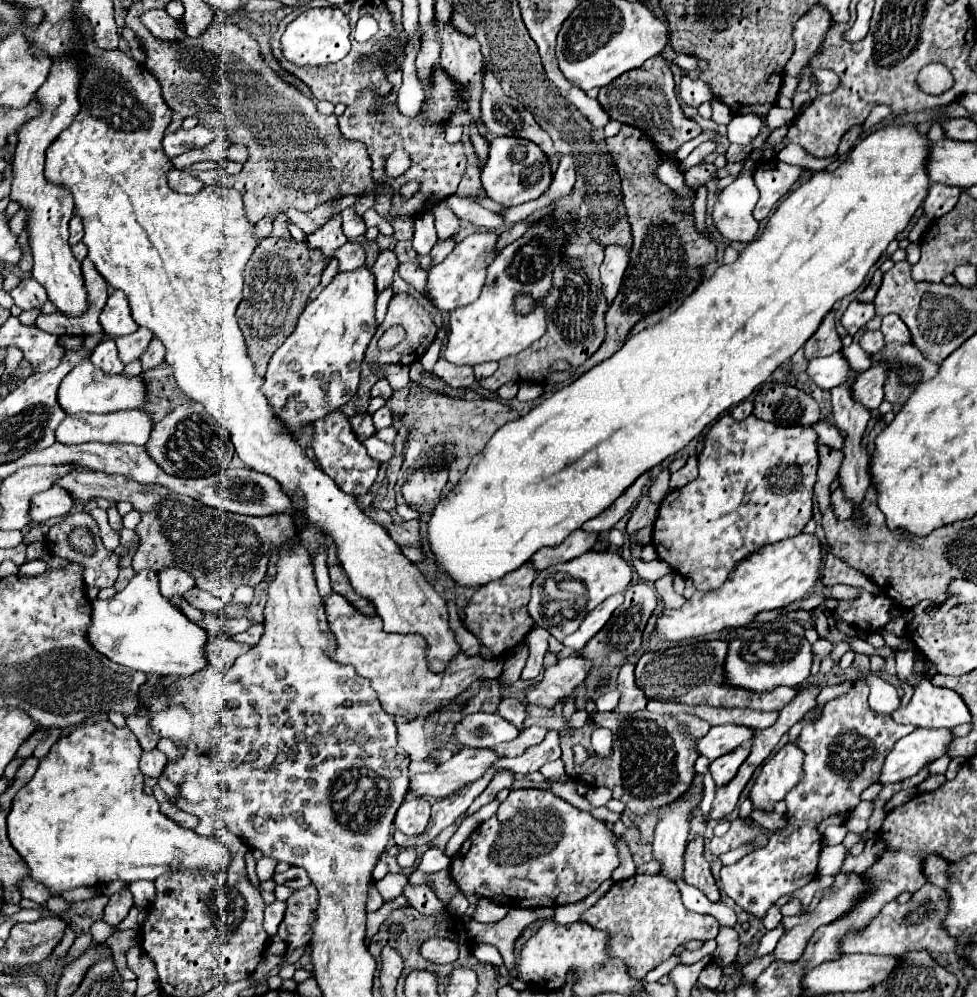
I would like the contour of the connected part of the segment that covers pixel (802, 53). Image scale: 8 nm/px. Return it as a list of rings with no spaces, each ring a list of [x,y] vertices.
[[[814,4],[798,22],[794,28],[794,54],[788,60],[784,72],[790,76],[796,76],[804,66],[808,66],[808,60],[816,54],[816,50],[822,44],[822,38],[826,30],[830,28],[828,12],[820,8],[820,4]]]

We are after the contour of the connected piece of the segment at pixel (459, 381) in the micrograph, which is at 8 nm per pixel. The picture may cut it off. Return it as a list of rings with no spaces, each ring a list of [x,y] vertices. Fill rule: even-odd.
[[[440,358],[436,362],[436,366],[432,368],[432,372],[436,376],[440,376],[448,386],[454,386],[454,388],[468,388],[476,380],[472,366],[448,364],[448,360],[444,360],[444,358]]]

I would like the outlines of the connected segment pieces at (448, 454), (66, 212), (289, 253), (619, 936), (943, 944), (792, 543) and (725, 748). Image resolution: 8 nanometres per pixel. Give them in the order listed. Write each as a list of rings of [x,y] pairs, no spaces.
[[[418,382],[410,386],[410,394],[406,398],[406,410],[402,414],[402,424],[410,430],[408,440],[404,444],[404,464],[396,482],[396,502],[404,504],[402,486],[410,472],[438,472],[448,470],[448,484],[444,488],[444,496],[458,484],[462,474],[468,470],[472,458],[482,452],[484,444],[494,436],[494,432],[510,420],[518,420],[520,414],[498,400],[454,400],[446,394],[430,390]]]
[[[68,60],[52,66],[48,84],[44,84],[44,90],[38,90],[38,100],[42,100],[44,114],[24,124],[18,132],[18,144],[12,160],[12,192],[10,192],[10,200],[18,202],[20,208],[28,212],[26,228],[34,258],[32,278],[46,288],[48,298],[56,304],[56,308],[70,316],[80,316],[86,310],[86,290],[80,272],[80,262],[74,258],[68,246],[68,220],[72,216],[74,200],[70,192],[64,192],[60,186],[54,186],[44,178],[44,152],[48,144],[52,144],[52,140],[76,116],[78,84],[80,84],[78,66],[74,66]]]
[[[266,238],[254,248],[250,262],[244,268],[244,298],[236,318],[244,332],[248,352],[256,362],[256,374],[262,376],[276,348],[292,334],[298,316],[308,306],[310,292],[318,286],[326,260],[318,250],[310,250],[306,242]]]
[[[636,874],[628,880],[616,882],[592,908],[580,916],[580,920],[598,930],[606,930],[612,936],[610,954],[622,958],[630,974],[638,980],[660,966],[680,944],[688,940],[706,942],[718,936],[716,918],[686,910],[676,894],[676,884],[662,874]]]
[[[924,884],[918,892],[912,894],[912,898],[906,904],[890,902],[886,904],[880,914],[862,930],[856,934],[850,934],[842,940],[842,952],[864,952],[864,954],[894,954],[902,956],[910,950],[928,950],[928,952],[956,952],[958,944],[948,936],[948,932],[942,932],[942,922],[948,912],[948,892],[944,888],[936,888],[934,884]]]
[[[798,534],[776,544],[768,544],[764,550],[744,558],[730,572],[722,588],[712,592],[696,592],[682,608],[664,610],[658,616],[656,628],[662,640],[694,638],[722,628],[748,626],[762,610],[776,610],[790,602],[810,596],[820,582],[822,568],[822,544],[816,534]]]
[[[738,724],[712,726],[706,736],[702,736],[700,740],[694,740],[694,748],[698,750],[700,756],[706,756],[708,760],[716,760],[718,756],[724,756],[736,750],[752,736],[754,736],[754,730],[746,726],[738,726]]]

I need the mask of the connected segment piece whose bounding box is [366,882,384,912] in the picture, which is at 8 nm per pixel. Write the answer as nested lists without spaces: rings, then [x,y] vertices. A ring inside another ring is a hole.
[[[374,882],[370,885],[370,890],[368,892],[368,900],[367,900],[367,911],[375,911],[378,910],[384,903],[384,900],[382,896],[380,896],[380,893],[376,890],[374,886]]]

